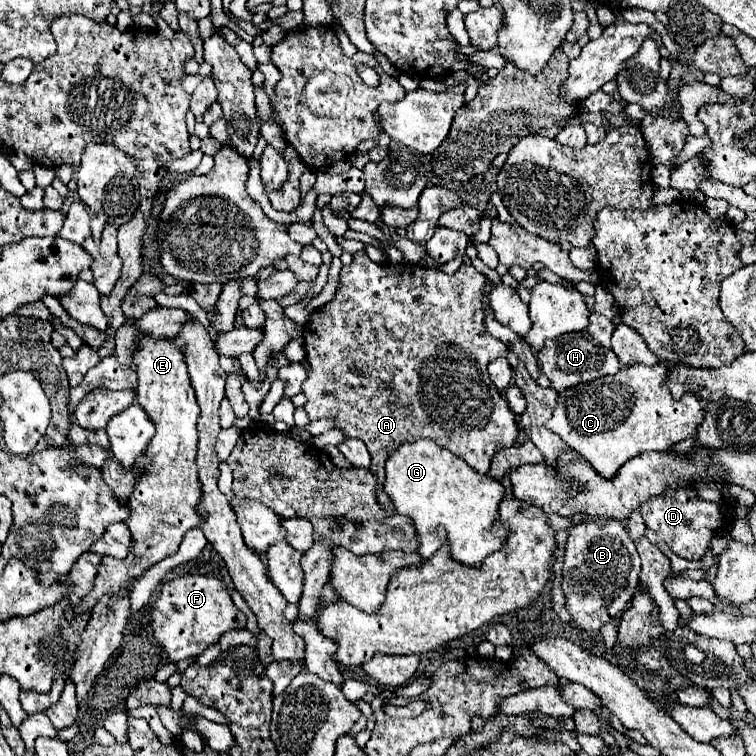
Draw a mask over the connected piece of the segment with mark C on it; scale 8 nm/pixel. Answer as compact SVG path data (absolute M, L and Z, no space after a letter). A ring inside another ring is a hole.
M664 363L650 367L632 365L616 375L560 391L556 409L546 421L546 427L558 433L600 477L612 479L618 469L636 455L668 451L682 439L696 439L696 427L704 419L700 397L684 395L680 401L674 401L664 387L666 375L668 367Z

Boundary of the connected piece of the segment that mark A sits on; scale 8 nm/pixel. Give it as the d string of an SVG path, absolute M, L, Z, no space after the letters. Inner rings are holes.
M364 251L354 253L354 259L348 267L340 269L340 289L336 289L336 295L332 301L328 301L324 307L316 309L314 313L310 313L306 325L304 325L304 349L306 349L306 359L310 363L310 371L308 371L308 379L302 385L302 393L306 395L306 413L310 419L334 419L334 427L340 429L346 437L358 437L366 443L370 455L372 455L372 465L370 471L376 477L376 499L378 503L384 507L388 517L394 517L396 511L392 507L392 501L388 499L388 495L384 493L384 463L386 459L396 451L396 447L400 447L402 443L412 443L416 439L432 439L438 447L448 449L452 455L460 457L462 461L466 461L472 469L476 469L478 473L486 473L492 457L496 451L504 449L504 447L514 447L518 443L518 423L516 423L516 415L512 415L512 409L508 407L508 403L504 401L504 397L500 395L500 391L496 389L496 385L490 381L490 375L486 371L488 363L494 361L496 357L506 355L506 345L500 343L498 339L494 339L484 325L484 287L486 287L486 275L478 273L472 265L460 265L464 269L458 269L452 275L446 275L438 269L426 269L422 265L414 265L414 263L374 263L368 259L368 255Z

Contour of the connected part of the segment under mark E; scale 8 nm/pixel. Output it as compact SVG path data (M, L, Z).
M144 337L140 341L140 349L134 353L134 361L138 365L138 405L154 423L156 433L144 451L146 459L140 479L128 497L130 517L124 523L132 533L132 547L122 561L114 557L102 559L94 589L73 609L76 617L92 611L102 595L112 593L118 597L132 585L132 581L140 579L148 567L156 565L168 555L174 555L182 543L184 533L188 529L196 529L202 523L202 517L196 511L198 503L202 501L196 469L196 421L200 417L200 407L186 373L184 355L172 341L156 341L152 337Z

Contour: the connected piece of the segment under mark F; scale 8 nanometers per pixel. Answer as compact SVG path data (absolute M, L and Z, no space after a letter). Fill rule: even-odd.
M188 575L164 583L152 617L154 639L168 653L172 663L200 655L204 649L218 643L226 631L246 627L246 615L236 609L226 585L204 575Z

